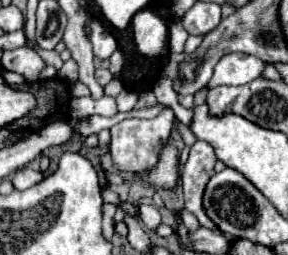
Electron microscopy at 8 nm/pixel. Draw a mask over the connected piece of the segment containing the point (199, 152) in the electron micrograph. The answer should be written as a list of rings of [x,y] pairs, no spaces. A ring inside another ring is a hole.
[[[195,141],[181,175],[185,209],[197,217],[201,227],[207,227],[213,231],[217,231],[217,225],[211,223],[211,219],[203,211],[203,191],[209,179],[215,175],[215,169],[213,169],[215,161],[217,157],[213,153],[213,147],[207,141]]]

